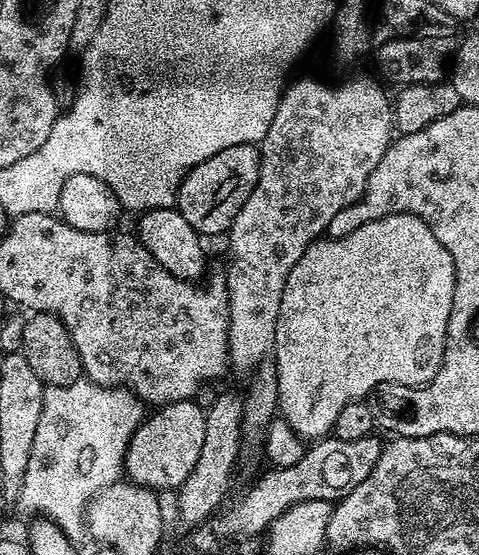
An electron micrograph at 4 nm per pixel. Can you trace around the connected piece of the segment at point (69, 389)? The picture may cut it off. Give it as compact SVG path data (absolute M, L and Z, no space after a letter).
M81 378L78 382L74 382L70 386L48 386L44 389L44 401L42 402L42 418L38 418L38 434L34 434L34 446L30 450L30 466L26 466L26 474L24 481L20 487L19 507L33 508L36 512L41 512L41 517L47 518L51 523L61 528L66 535L73 538L79 537L82 532L82 521L88 502L91 500L95 492L101 492L106 486L117 483L121 479L122 473L125 471L124 455L127 454L127 446L131 440L131 436L146 417L146 404L135 392L128 391L127 388L121 386L118 388L104 388L101 384L93 384L87 378Z

